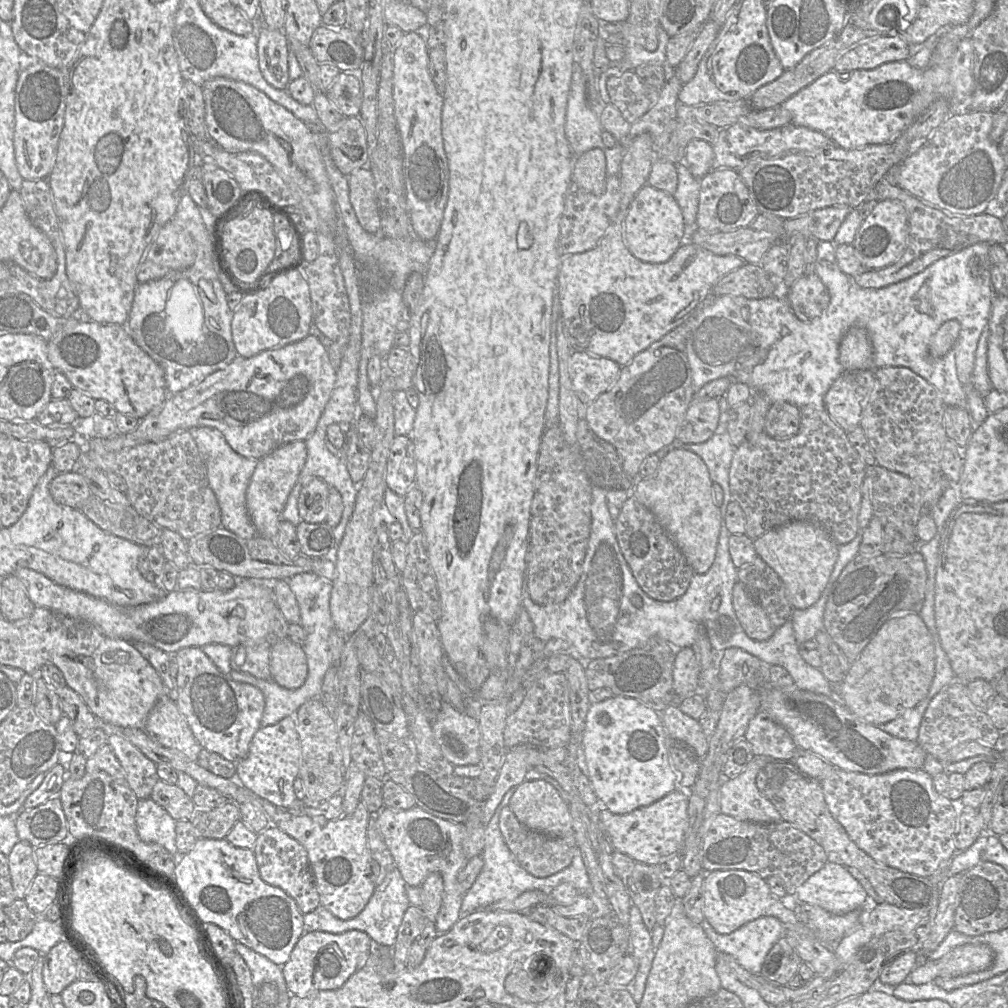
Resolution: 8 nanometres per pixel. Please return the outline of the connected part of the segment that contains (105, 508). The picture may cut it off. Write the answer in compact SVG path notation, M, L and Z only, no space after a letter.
M92 494L79 511L110 534L144 547L160 544L163 528L142 517L131 504L113 503Z

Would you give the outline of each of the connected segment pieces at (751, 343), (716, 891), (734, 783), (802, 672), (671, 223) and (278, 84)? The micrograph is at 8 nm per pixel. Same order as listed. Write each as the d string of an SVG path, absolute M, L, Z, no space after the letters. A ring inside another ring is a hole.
M852 209L849 214L846 216L845 220L841 224L838 229L833 241L818 241L817 244L817 258L815 263L815 273L821 279L823 284L828 289L830 295L830 302L827 309L822 313L820 317L811 321L811 322L802 322L800 321L795 314L792 312L785 296L780 296L780 292L775 296L770 296L763 299L748 299L743 296L732 296L732 295L724 295L715 297L714 295L710 295L708 300L703 303L700 308L693 314L689 321L689 333L686 339L686 355L688 359L688 363L691 370L692 377L692 385L694 387L694 393L696 390L700 389L706 383L721 378L721 377L729 377L733 380L733 382L741 382L749 386L751 391L754 394L763 394L765 395L769 402L788 402L796 405L797 407L803 406L811 406L814 409L825 410L824 405L824 395L832 385L832 383L841 375L844 371L843 367L839 362L839 345L840 342L845 335L845 333L852 327L860 327L864 328L870 337L872 347L873 347L873 363L875 369L884 368L884 367L907 367L912 370L917 375L924 378L928 383L930 383L938 392L944 407L955 406L960 408L967 408L967 399L964 391L963 385L967 385L972 382L974 389L978 392L978 394L985 398L987 394L993 389L989 373L988 373L988 338L989 338L989 329L987 328L987 324L989 322L989 317L992 308L992 302L995 296L995 291L993 289L992 281L991 281L991 273L990 273L990 257L989 257L989 247L988 243L975 243L971 246L968 246L961 251L949 255L947 257L943 257L933 262L923 271L913 275L910 278L892 284L890 286L884 288L861 288L858 286L854 277L851 277L845 274L838 266L836 260L835 246L842 244L852 244L858 229L860 228L862 222L864 220L864 216L860 213L859 209ZM948 320L957 320L960 323L960 332L957 338L956 343L953 348L948 351L941 358L933 358L928 353L928 344L932 335L936 333L939 327Z
M738 869L716 870L707 872L704 879L703 914L715 931L720 934L730 934L748 922L764 916L772 916L779 919L785 931L786 929L795 928L797 924L802 923L791 909L791 904L788 903L790 897L795 896L786 894L784 898L776 898L771 893L766 880L751 872Z
M754 756L754 758L751 760L748 766L739 775L732 779L722 780L719 790L719 803L721 813L734 817L735 819L741 821L748 821L753 823L777 823L782 820L775 806L771 803L771 801L768 798L766 798L762 793L759 792L755 783L757 773L760 770L762 770L770 760L776 759L772 759L767 756Z
M592 486L590 535L582 563L582 572L571 594L563 602L549 605L539 605L532 599L522 598L522 606L532 621L536 638L545 643L552 638L564 639L571 644L573 653L583 661L590 661L618 655L635 648L646 648L649 639L653 636L663 638L675 649L690 647L694 645L697 639L698 626L703 625L714 650L724 651L731 647L741 648L769 665L785 668L793 678L797 688L822 694L836 702L841 702L839 692L825 678L820 669L811 666L802 658L791 620L778 627L774 634L764 641L753 640L745 633L733 607L732 591L734 584L738 581L738 568L734 565L729 553L731 534L727 529L725 517L721 520L716 555L710 569L704 574L694 573L686 592L682 596L672 601L659 601L652 599L641 589L620 550L615 533L615 521L610 516L606 502L606 491L603 488Z
M644 185L628 208L624 221L624 241L633 256L647 263L665 263L688 235L682 211L673 195Z
M264 26L258 35L258 63L264 79L274 88L287 89L289 42L283 30Z

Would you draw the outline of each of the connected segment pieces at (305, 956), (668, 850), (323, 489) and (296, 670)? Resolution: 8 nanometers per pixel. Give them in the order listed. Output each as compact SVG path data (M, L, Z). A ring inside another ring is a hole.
M359 930L340 934L304 932L294 946L289 960L282 966L282 974L290 994L304 997L316 991L340 988L365 964L373 945L375 944L371 938Z
M679 788L658 801L627 814L611 813L601 804L598 817L607 830L615 851L628 855L635 862L657 866L683 851L690 795L691 788Z
M314 478L300 491L298 512L302 521L323 523L328 513L329 486L324 480Z
M289 637L279 639L270 648L271 679L286 689L298 689L308 676L307 657L303 647Z

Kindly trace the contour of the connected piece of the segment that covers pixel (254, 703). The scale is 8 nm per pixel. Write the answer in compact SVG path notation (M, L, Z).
M185 647L175 652L177 662L176 699L180 713L202 748L236 764L246 757L265 708L262 691L237 682L222 673L201 647Z

